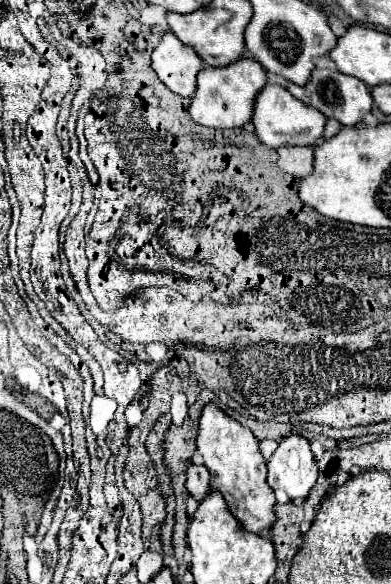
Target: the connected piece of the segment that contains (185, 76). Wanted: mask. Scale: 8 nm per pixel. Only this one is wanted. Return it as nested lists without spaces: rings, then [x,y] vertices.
[[[166,32],[152,52],[152,68],[172,92],[190,98],[196,90],[196,76],[202,70],[202,60],[172,32]]]

